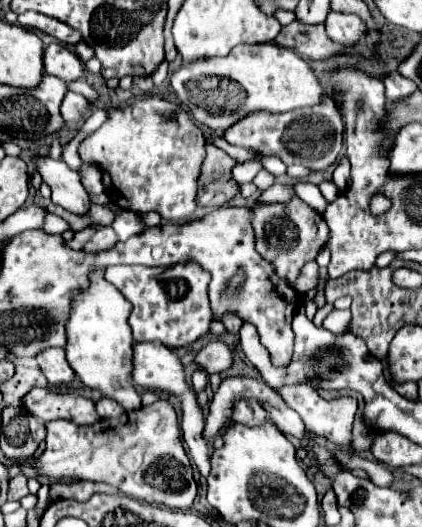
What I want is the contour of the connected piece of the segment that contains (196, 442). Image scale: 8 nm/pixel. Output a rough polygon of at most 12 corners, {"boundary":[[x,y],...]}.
{"boundary":[[137,343],[133,381],[181,401],[181,431],[201,475],[211,471],[205,417],[181,357]]}

